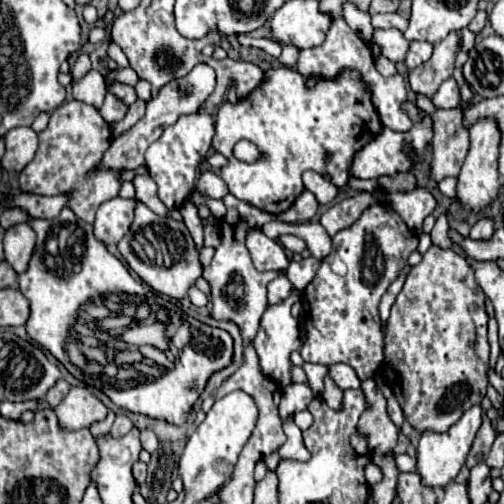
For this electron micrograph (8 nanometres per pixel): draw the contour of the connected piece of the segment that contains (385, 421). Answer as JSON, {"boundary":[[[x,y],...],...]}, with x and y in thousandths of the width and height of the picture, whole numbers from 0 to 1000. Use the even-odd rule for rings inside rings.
{"boundary":[[[742,752],[718,756],[718,776],[734,812],[714,827],[714,855],[730,867],[730,891],[738,903],[774,899],[790,871],[790,851],[766,819],[766,792]]]}

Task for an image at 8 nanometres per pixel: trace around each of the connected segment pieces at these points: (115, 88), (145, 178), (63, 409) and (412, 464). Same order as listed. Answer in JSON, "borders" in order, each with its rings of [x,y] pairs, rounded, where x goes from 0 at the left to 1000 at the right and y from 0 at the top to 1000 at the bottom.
{"borders":[[[[226,165],[226,169],[218,169],[218,173],[214,173],[214,181],[218,181],[218,185],[226,185],[234,196],[242,196],[250,208],[262,208],[262,204],[274,196],[270,181],[266,181],[266,173],[258,173],[258,169]]],[[[270,347],[262,355],[266,371],[270,371],[270,391],[290,403],[306,423],[313,427],[333,427],[333,415],[325,411],[325,403],[313,395],[313,371],[306,367],[306,355],[298,347]]],[[[167,764],[139,768],[139,780],[123,792],[119,804],[107,808],[123,851],[151,855],[163,847],[179,847],[190,835],[202,835],[214,823],[214,808],[183,784]]],[[[786,903],[786,919],[790,919],[790,931],[802,938],[825,935],[825,911],[817,911],[813,903]]]]}

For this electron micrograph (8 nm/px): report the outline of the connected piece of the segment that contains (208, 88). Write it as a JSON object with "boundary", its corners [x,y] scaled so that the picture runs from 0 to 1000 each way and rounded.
{"boundary":[[[389,129],[369,153],[337,161],[329,173],[317,177],[317,188],[310,196],[294,200],[290,228],[262,256],[254,256],[250,264],[234,268],[222,280],[218,296],[210,300],[210,308],[202,315],[202,331],[206,335],[258,335],[262,339],[262,335],[286,327],[290,296],[321,268],[321,260],[333,248],[349,244],[349,236],[357,228],[389,224],[397,216],[397,208],[409,200],[409,192],[425,181],[425,169],[429,169],[429,149],[425,149],[425,137],[413,133],[413,129]]]}

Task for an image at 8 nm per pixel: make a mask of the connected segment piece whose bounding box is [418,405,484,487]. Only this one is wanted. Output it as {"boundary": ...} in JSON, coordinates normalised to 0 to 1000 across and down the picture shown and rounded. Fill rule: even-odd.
{"boundary":[[[956,804],[933,808],[909,839],[901,839],[885,859],[861,859],[861,855],[841,855],[829,879],[829,938],[837,946],[837,958],[849,966],[885,966],[917,931],[925,919],[925,903],[937,887],[937,875],[956,843]]]}

